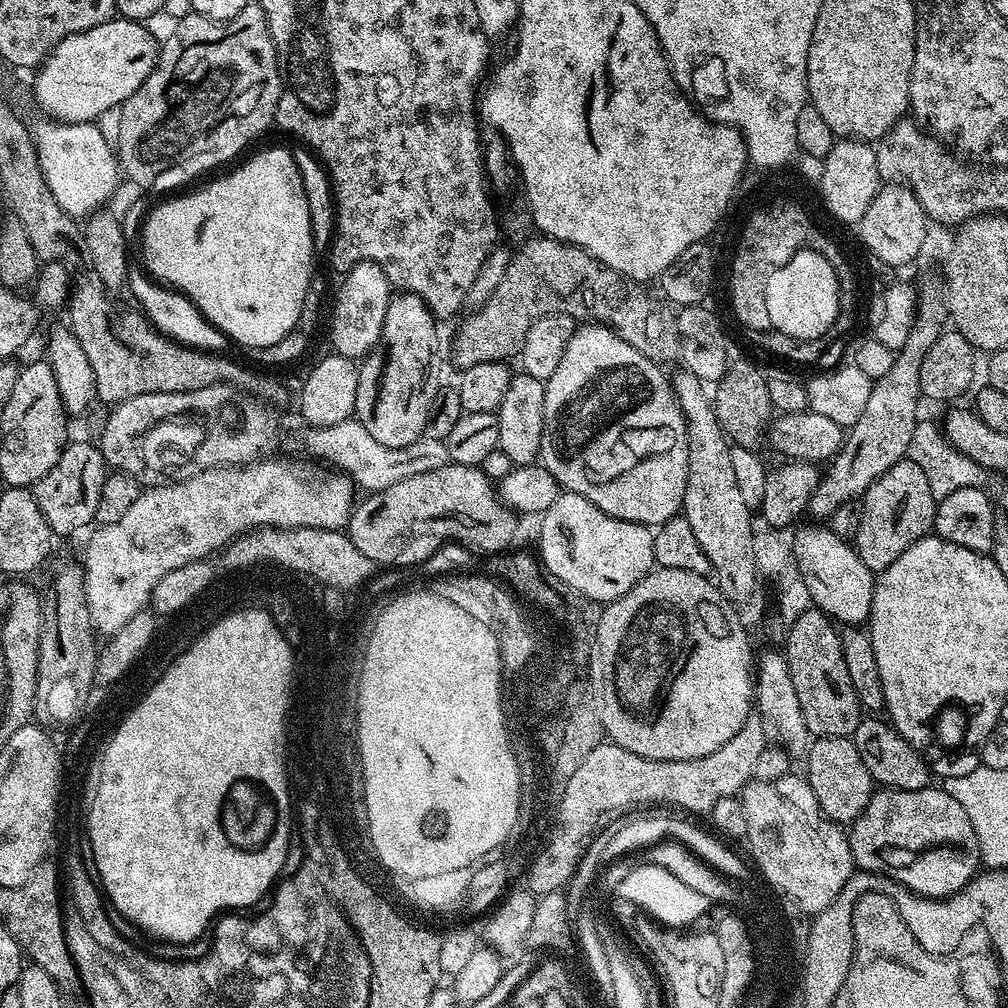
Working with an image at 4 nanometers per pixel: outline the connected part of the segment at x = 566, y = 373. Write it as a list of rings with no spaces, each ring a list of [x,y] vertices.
[[[588,322],[577,327],[576,333],[570,338],[562,354],[562,362],[558,362],[558,370],[554,370],[554,374],[550,374],[550,378],[544,381],[544,433],[540,443],[539,459],[544,468],[550,470],[550,474],[554,474],[561,489],[594,502],[594,506],[598,506],[598,510],[602,510],[608,516],[619,520],[629,520],[635,524],[659,526],[683,509],[688,477],[688,431],[684,425],[684,416],[676,405],[676,395],[672,392],[669,377],[667,375],[664,377],[664,372],[665,369],[661,365],[655,364],[650,358],[634,350],[630,342],[623,340],[611,328],[595,322]]]

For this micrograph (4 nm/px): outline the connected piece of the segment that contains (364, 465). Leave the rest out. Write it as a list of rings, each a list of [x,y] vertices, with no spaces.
[[[349,418],[338,422],[334,426],[303,429],[300,440],[304,448],[312,456],[322,460],[329,460],[330,465],[343,472],[352,479],[357,489],[365,488],[365,493],[384,492],[390,486],[402,482],[404,478],[414,478],[416,474],[426,474],[430,470],[438,470],[449,463],[448,446],[445,441],[423,435],[410,445],[384,446],[366,430],[363,422],[356,418]]]

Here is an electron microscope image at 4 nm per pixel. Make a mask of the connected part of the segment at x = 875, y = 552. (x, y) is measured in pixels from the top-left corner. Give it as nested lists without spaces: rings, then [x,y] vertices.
[[[907,458],[894,462],[890,470],[886,470],[865,490],[862,497],[862,522],[854,537],[854,547],[862,562],[871,572],[879,574],[887,570],[890,562],[902,558],[902,554],[915,540],[921,540],[933,531],[936,522],[936,506],[938,501],[931,493],[930,485],[922,467],[916,466]]]

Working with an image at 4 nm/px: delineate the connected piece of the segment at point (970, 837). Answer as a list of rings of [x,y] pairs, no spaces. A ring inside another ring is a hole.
[[[940,786],[922,790],[881,787],[873,791],[866,810],[852,821],[846,835],[852,863],[859,871],[886,876],[921,898],[953,896],[971,882],[982,864],[966,810]]]

